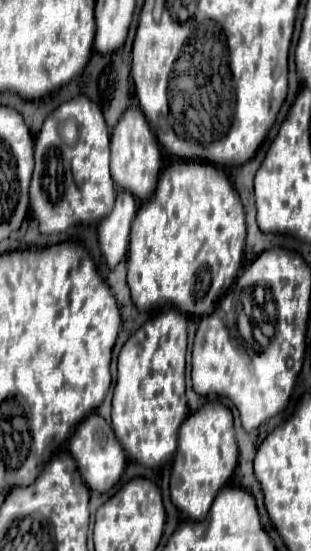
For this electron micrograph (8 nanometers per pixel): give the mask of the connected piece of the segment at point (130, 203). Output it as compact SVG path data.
M119 191L113 213L109 213L105 221L99 221L99 229L97 229L99 247L109 267L115 267L127 253L129 229L131 229L131 221L135 217L137 205L139 201L135 197L129 197L129 193Z

